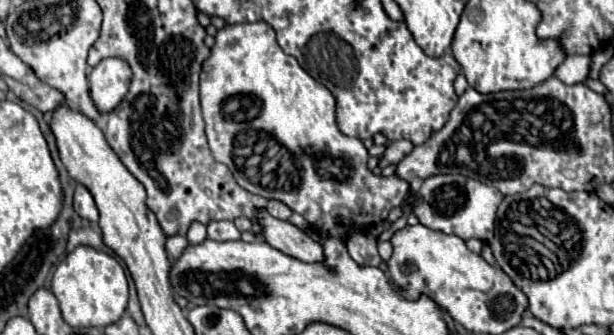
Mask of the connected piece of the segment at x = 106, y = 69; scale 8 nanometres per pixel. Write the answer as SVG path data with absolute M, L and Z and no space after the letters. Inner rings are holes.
M107 57L89 73L91 99L99 111L107 113L117 107L129 91L131 69L123 57Z

